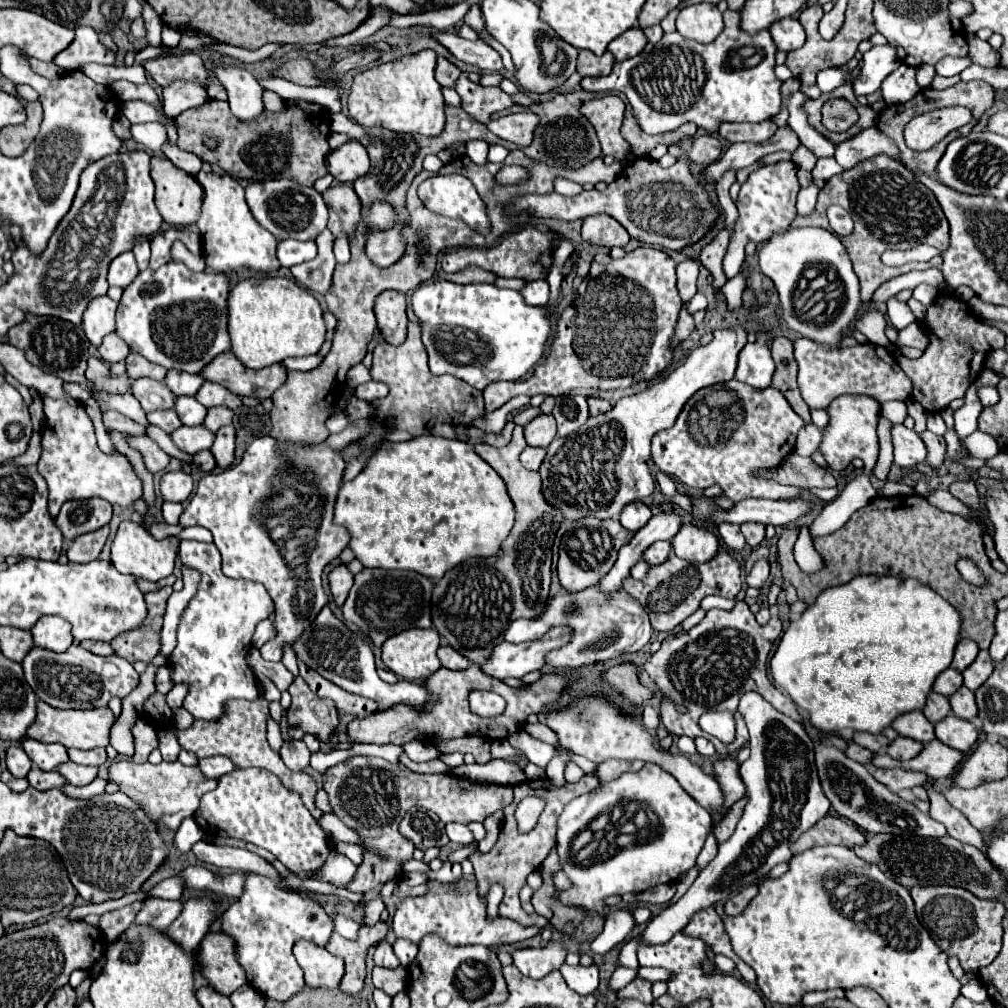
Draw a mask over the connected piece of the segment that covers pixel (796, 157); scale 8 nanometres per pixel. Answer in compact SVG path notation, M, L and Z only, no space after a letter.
M797 147L797 151L793 153L793 163L795 163L797 167L805 169L805 171L813 171L815 161L817 161L817 159L813 157L813 153L809 153L809 149L805 149L805 147Z

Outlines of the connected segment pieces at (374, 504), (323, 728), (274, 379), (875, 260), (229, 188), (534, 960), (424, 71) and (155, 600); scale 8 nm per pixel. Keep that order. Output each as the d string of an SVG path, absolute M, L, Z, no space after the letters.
M421 435L421 437L415 437L405 443L385 441L381 445L381 449L369 459L367 467L353 481L347 481L341 485L337 505L335 505L335 523L349 529L349 533L351 533L349 547L355 553L355 557L363 563L363 567L417 571L429 579L441 579L445 575L445 571L449 571L453 565L459 565L461 561L465 561L469 557L489 557L489 555L497 553L501 541L509 535L509 529L513 527L513 503L507 495L505 483L501 481L501 477L497 477L497 471L489 463L485 463L477 453L473 453L471 443L463 443L457 439L443 439L443 437L435 437L435 435Z
M295 677L289 693L293 697L291 707L287 709L289 735L293 739L303 739L307 733L311 733L319 741L329 743L331 733L335 733L339 725L335 703L331 699L317 697L301 677Z
M231 351L217 355L205 369L203 379L225 385L229 391L245 397L257 397L267 399L271 397L287 379L287 367L285 365L271 365L269 369L249 369L245 367Z
M873 157L869 161L863 161L861 165L855 165L853 169L831 177L825 187L819 193L817 207L807 217L795 217L793 227L823 227L829 229L829 221L825 215L825 209L829 205L841 205L847 209L855 221L855 229L851 235L841 237L841 243L845 245L853 271L859 277L861 285L861 301L863 309L871 303L871 297L879 285L885 281L919 269L929 269L941 265L941 257L933 257L929 263L913 263L905 267L885 267L881 263L881 253L887 249L911 249L919 243L927 243L937 247L939 251L945 251L949 247L949 223L935 199L935 195L925 189L917 181L917 177L901 163L891 161L891 157Z
M199 171L195 179L203 187L203 207L197 219L197 227L203 237L203 255L207 267L219 273L229 273L239 267L251 267L257 271L279 269L279 261L275 257L277 239L267 229L263 229L251 215L239 181L227 173L217 171Z
M561 939L549 941L545 947L525 947L513 951L513 965L531 979L541 979L557 971L565 963L567 945Z
M421 51L391 63L381 63L353 79L347 97L349 117L364 128L383 127L393 133L419 133L437 137L445 127L445 101L435 79L435 51Z
M163 587L155 593L147 593L147 619L145 627L121 633L111 641L111 647L115 649L115 655L127 659L127 661L145 661L149 663L159 653L159 633L163 625L163 615L167 607L167 599L173 593L171 587Z

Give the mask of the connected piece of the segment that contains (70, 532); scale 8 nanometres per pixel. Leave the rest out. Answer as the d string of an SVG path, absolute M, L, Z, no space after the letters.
M79 499L69 501L61 507L55 525L61 529L65 539L73 539L81 533L95 531L111 521L111 503L105 499Z

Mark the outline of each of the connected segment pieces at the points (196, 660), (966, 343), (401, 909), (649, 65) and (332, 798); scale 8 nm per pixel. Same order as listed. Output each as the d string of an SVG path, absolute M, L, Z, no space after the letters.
M181 541L179 559L183 567L199 571L201 581L181 617L177 647L169 657L169 667L175 683L189 685L185 709L193 713L195 719L213 721L223 713L225 701L259 697L259 685L245 655L251 649L251 637L257 623L271 617L273 601L259 583L225 577L221 571L221 555L213 543Z
M941 295L937 303L927 309L923 323L929 331L929 347L925 349L923 357L907 359L901 355L897 363L913 381L913 399L927 411L935 413L945 409L953 399L965 397L969 385L981 373L987 355L1005 347L1005 335L999 329L985 325L977 317L971 317L969 307L951 295Z
M461 875L459 879L451 883L441 883L441 881L429 881L427 883L427 893L419 897L409 897L403 899L393 915L393 931L397 937L411 939L413 943L419 943L423 935L427 933L437 933L445 937L445 941L451 941L451 945L503 945L503 943L517 943L525 941L533 935L539 933L537 927L523 927L521 923L507 919L507 917L487 917L485 911L485 901L477 893L475 887L477 879Z
M727 9L723 13L723 33L709 45L701 45L697 41L685 39L679 33L665 33L663 39L653 45L647 43L641 55L633 59L625 59L613 65L613 73L609 77L585 77L581 87L591 93L607 93L621 91L625 93L629 105L633 107L633 117L641 131L649 135L659 135L667 131L675 131L685 123L695 123L707 133L717 133L717 127L725 121L749 121L761 123L765 119L773 119L781 111L781 81L775 75L775 53L777 47L767 29L749 35L741 29L740 11Z
M349 757L345 763L339 763L335 767L331 767L325 773L325 783L323 783L325 791L329 793L329 803L333 805L335 815L353 831L357 831L365 845L373 851L381 851L385 853L389 859L379 859L377 855L365 851L365 861L357 867L357 875L355 879L347 885L349 891L357 891L357 893L367 893L367 891L377 891L381 885L385 885L387 881L399 879L401 877L401 863L413 857L413 843L405 837L401 837L399 833L399 823L405 817L405 813L411 807L425 807L429 811L435 811L437 815L441 815L443 823L471 823L471 821L485 821L485 817L493 815L499 809L505 809L511 801L513 801L513 787L511 785L493 785L493 783L477 783L477 781L469 781L465 777L457 777L457 775L419 775L409 771L403 765L397 763L389 763L381 757Z

